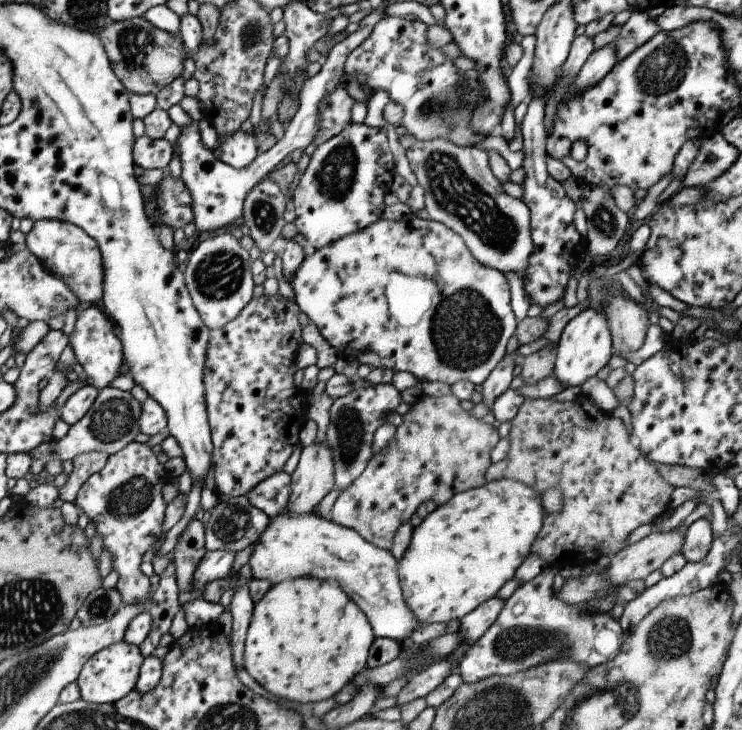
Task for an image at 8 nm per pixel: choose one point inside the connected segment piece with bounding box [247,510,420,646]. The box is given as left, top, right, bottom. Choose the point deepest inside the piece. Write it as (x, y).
(291, 546)

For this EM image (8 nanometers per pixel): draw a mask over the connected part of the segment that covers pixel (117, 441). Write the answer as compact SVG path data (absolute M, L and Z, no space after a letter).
M105 386L98 390L95 400L90 404L89 410L77 421L69 426L67 434L56 440L52 451L58 456L57 459L68 464L73 456L83 452L106 452L115 454L119 449L127 446L138 430L138 416L141 403L135 400L129 391L121 391L113 387Z

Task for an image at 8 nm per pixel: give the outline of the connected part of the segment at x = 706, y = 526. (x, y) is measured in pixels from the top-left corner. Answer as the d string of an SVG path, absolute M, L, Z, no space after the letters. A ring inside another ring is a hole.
M701 517L685 527L680 553L686 561L699 562L708 555L711 540L710 522Z

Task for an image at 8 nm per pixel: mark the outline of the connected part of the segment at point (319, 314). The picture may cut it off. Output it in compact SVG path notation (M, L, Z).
M411 211L402 215L399 220L384 221L377 219L364 229L357 232L353 231L320 249L315 249L311 255L304 257L299 268L293 271L288 283L293 290L293 300L300 312L303 312L315 324L321 336L335 348L336 354L339 354L339 342L341 342L343 356L354 358L359 364L367 364L372 368L389 368L393 373L407 371L416 379L427 382L437 380L449 386L460 380L472 382L475 386L481 384L503 358L505 344L507 344L509 337L514 334L517 323L510 307L510 290L505 275L494 268L477 262L477 259L465 246L463 239L444 224L421 219Z

